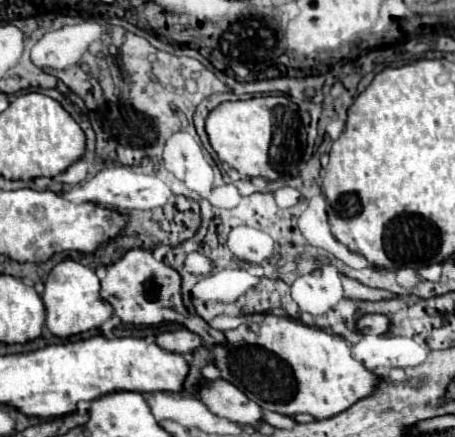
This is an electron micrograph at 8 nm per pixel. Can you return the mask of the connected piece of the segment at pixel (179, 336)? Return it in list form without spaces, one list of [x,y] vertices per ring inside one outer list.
[[[180,328],[176,332],[164,332],[156,338],[158,346],[162,346],[164,350],[170,350],[170,352],[180,352],[180,354],[188,354],[188,352],[194,352],[198,348],[202,348],[202,338],[186,328]]]

